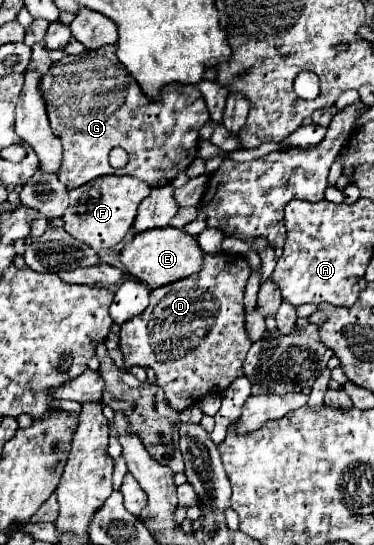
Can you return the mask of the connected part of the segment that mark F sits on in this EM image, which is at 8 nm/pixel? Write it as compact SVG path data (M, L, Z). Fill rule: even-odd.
M104 175L102 179L92 179L82 187L70 191L70 207L64 213L64 229L78 241L90 245L94 251L114 247L132 227L136 217L136 207L150 193L150 187L134 177Z

